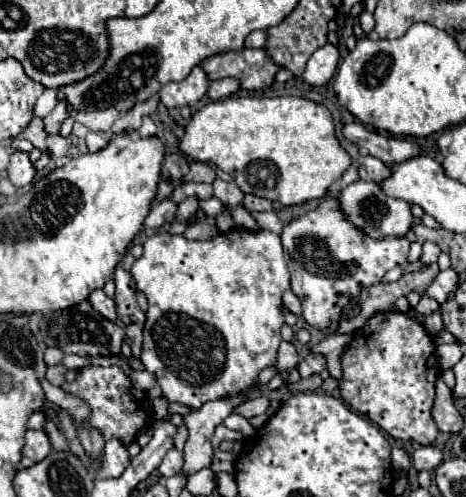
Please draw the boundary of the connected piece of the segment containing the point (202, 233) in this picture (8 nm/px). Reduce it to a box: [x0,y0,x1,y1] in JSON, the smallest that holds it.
[184,223,220,241]

